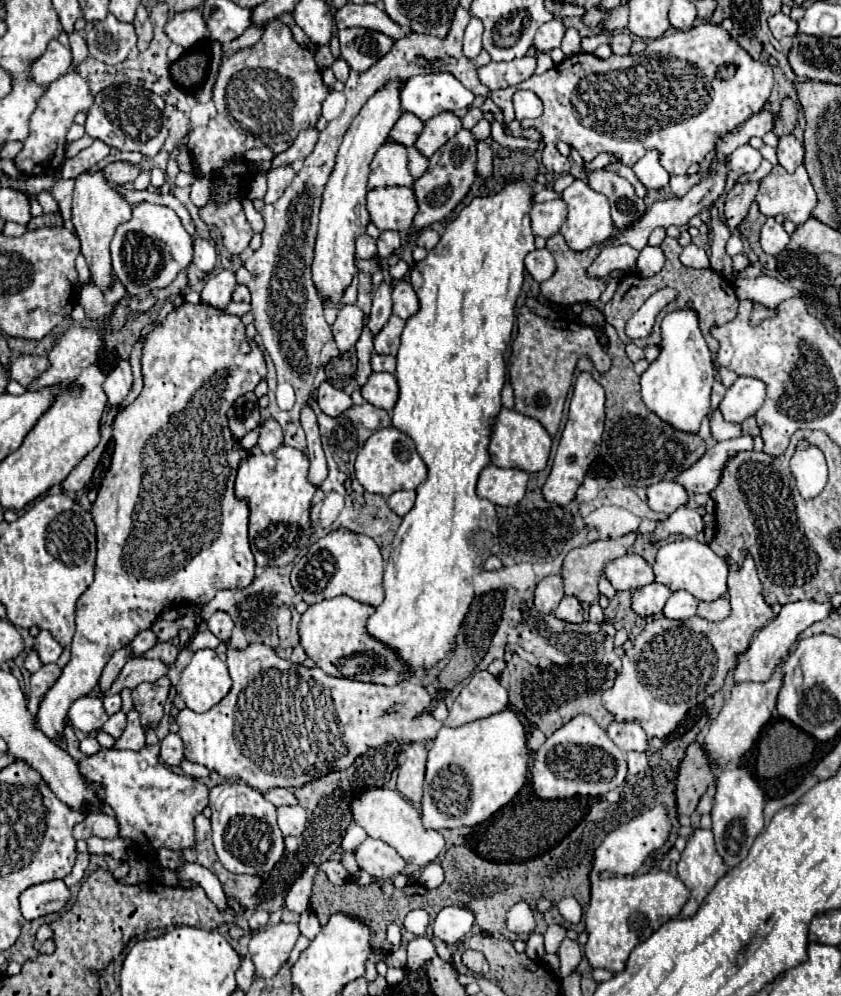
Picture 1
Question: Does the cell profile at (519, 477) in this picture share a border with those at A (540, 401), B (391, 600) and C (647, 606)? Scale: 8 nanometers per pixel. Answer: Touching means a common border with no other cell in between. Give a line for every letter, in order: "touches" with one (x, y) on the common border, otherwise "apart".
A: apart
B: touches (475, 488)
C: apart

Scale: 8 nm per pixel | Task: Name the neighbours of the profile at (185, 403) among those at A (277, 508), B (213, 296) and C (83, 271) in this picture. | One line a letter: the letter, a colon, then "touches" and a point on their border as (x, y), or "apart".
A: touches (248, 508)
B: touches (212, 306)
C: apart

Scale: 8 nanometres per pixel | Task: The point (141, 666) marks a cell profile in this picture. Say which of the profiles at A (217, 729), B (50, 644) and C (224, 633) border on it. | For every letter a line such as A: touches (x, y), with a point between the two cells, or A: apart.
A: apart
B: apart
C: apart

